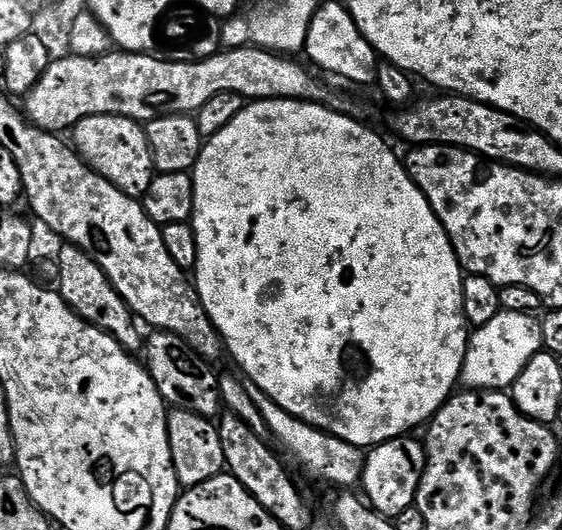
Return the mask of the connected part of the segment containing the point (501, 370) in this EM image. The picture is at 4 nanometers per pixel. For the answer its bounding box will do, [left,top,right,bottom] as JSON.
[460,310,543,391]

